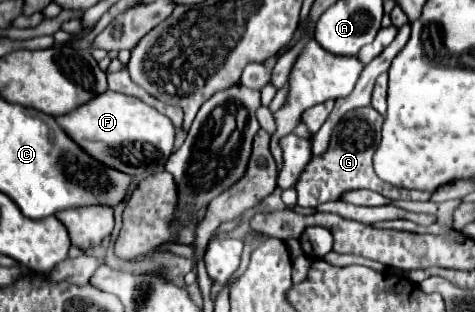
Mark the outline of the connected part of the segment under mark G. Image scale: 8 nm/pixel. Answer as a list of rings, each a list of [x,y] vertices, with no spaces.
[[[362,107],[362,109],[354,109],[350,113],[344,115],[344,119],[336,125],[332,139],[330,139],[330,147],[324,155],[314,157],[302,171],[302,175],[298,177],[300,185],[294,185],[296,193],[298,193],[298,201],[296,205],[300,207],[316,207],[320,203],[326,201],[336,201],[340,199],[344,193],[354,191],[354,189],[370,189],[376,191],[388,199],[412,199],[412,201],[428,201],[430,199],[430,191],[416,191],[416,189],[400,189],[394,187],[390,183],[384,183],[378,179],[378,175],[374,173],[372,167],[372,155],[380,143],[380,129],[382,129],[382,121],[384,117],[372,109],[372,107]]]

